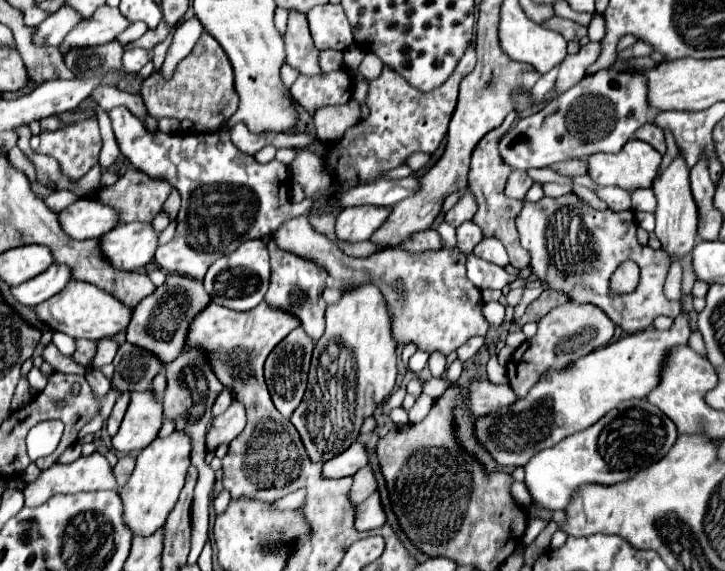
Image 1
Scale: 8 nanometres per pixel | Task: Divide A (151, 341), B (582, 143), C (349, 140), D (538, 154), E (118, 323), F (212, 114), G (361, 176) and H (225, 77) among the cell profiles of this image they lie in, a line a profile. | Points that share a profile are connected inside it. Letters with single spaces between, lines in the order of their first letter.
A
B D
C G
E
F H

